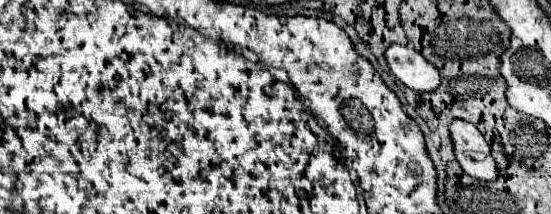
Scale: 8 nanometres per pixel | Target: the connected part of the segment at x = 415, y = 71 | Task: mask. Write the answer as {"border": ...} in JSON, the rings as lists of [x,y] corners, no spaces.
{"border":[[[390,45],[384,57],[396,79],[408,89],[434,91],[440,85],[440,73],[418,51],[404,45]]]}

